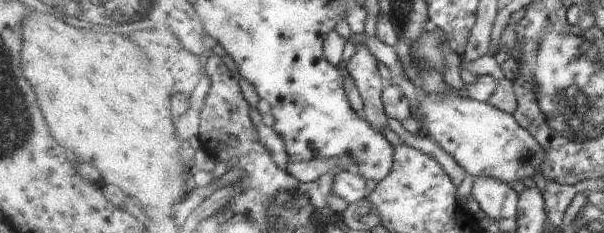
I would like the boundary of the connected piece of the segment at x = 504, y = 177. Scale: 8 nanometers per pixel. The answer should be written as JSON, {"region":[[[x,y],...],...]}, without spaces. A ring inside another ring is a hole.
{"region":[[[435,94],[420,102],[419,114],[429,138],[477,178],[491,176],[513,186],[524,178],[534,180],[536,174],[545,174],[547,152],[538,138],[515,115],[495,108],[491,103],[458,94]]]}

